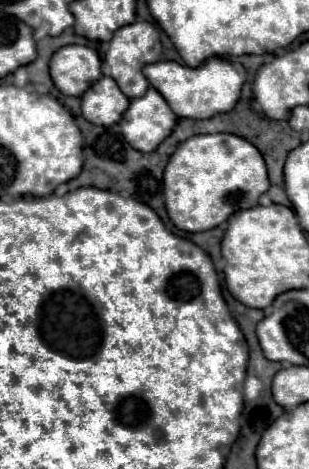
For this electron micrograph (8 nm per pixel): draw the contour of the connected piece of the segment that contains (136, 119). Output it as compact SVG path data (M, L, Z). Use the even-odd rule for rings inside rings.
M150 86L144 96L132 98L120 120L124 140L140 152L154 152L156 146L174 130L176 116L166 100Z

